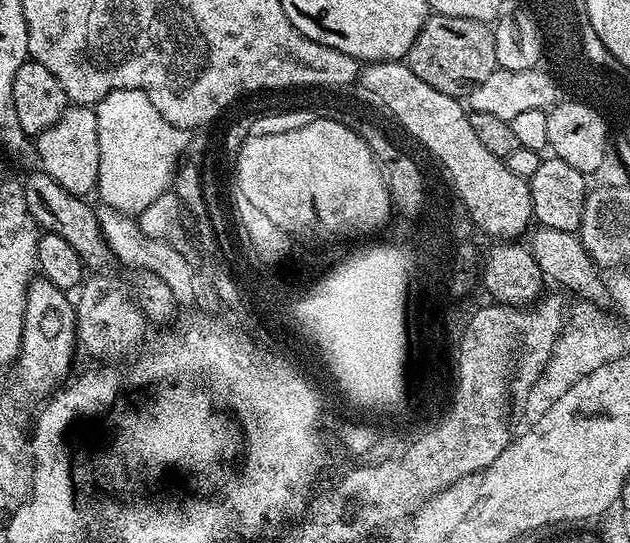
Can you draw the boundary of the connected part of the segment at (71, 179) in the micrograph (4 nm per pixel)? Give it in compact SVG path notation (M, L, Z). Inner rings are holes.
M71 104L44 132L33 140L34 155L39 155L38 167L57 182L65 186L69 194L90 197L96 191L101 166L101 142L97 138L97 114L94 107L86 104Z

